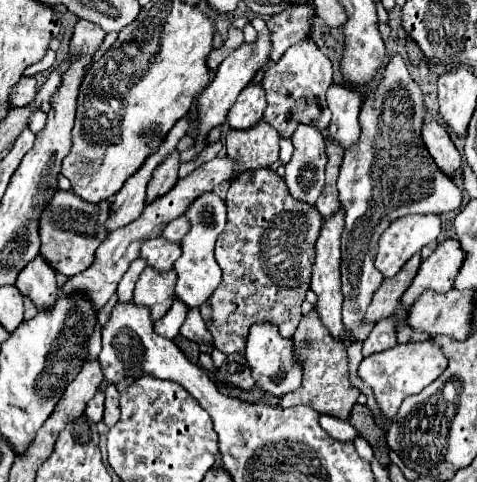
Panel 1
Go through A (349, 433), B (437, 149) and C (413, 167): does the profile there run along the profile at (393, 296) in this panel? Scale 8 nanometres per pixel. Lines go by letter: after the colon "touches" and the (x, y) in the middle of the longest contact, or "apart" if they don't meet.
A: apart
B: apart
C: touches (369, 303)

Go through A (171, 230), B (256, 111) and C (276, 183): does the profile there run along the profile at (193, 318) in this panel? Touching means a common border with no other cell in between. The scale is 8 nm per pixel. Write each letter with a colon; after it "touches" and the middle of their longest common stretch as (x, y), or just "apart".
A: apart
B: apart
C: touches (206, 325)

